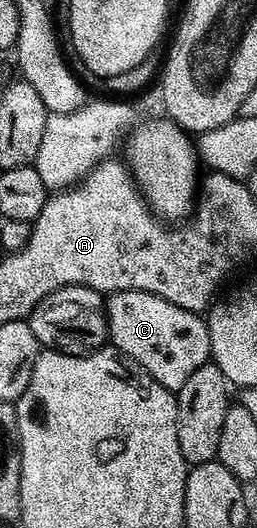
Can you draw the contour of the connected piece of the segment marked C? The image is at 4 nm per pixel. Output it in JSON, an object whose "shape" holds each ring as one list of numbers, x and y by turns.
{"shape":[[146,291,113,293,107,298,106,304,108,306,108,335,111,344,121,353,125,353,140,368,145,369,155,381,162,383,162,387,179,391,182,383,186,383,186,379,190,379,190,375,194,375,198,367,209,364,212,356,210,331,207,320,201,314,191,313,182,307,174,307,174,303,158,295,150,295]]}

